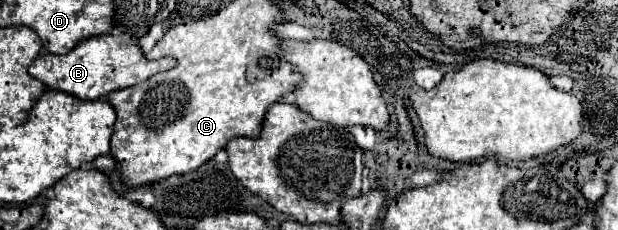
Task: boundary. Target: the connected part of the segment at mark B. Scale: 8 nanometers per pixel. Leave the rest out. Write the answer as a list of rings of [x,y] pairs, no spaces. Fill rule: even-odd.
[[[99,35],[81,41],[67,55],[37,55],[27,71],[31,73],[31,77],[39,79],[45,87],[53,91],[63,91],[83,101],[93,101],[105,97],[111,91],[137,85],[151,75],[167,71],[171,67],[175,67],[175,59],[171,57],[147,61],[137,47],[137,39],[131,39],[127,35]]]

